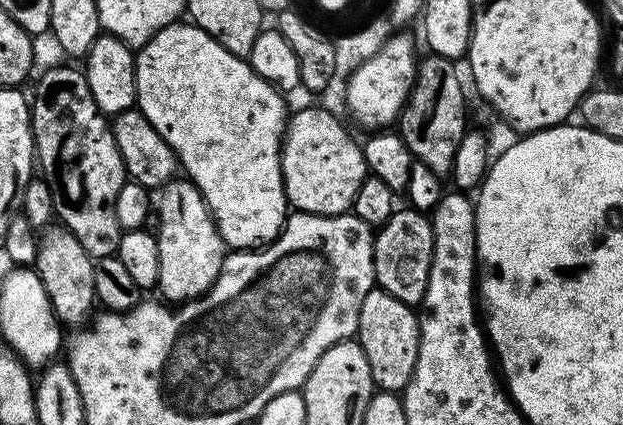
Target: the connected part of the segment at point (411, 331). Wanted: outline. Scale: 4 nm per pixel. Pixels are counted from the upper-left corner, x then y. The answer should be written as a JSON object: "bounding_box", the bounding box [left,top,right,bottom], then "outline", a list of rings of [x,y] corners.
{"bounding_box":[357,289,421,392],"outline":[[[381,289],[372,290],[369,296],[365,296],[363,307],[359,313],[359,328],[357,340],[363,346],[365,356],[369,356],[369,366],[373,368],[375,385],[383,392],[403,392],[415,375],[419,360],[419,341],[421,339],[421,322],[416,311],[407,306],[401,300],[389,296]]]}

